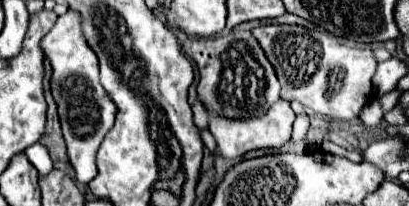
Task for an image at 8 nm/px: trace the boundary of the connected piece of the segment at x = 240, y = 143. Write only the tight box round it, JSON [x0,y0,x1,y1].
[209,101,295,159]

